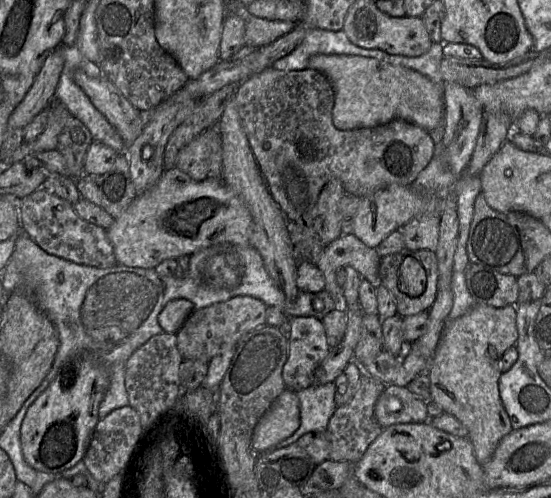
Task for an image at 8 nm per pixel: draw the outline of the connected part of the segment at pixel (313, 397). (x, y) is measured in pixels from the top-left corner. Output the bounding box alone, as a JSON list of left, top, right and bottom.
[267,382,336,451]

